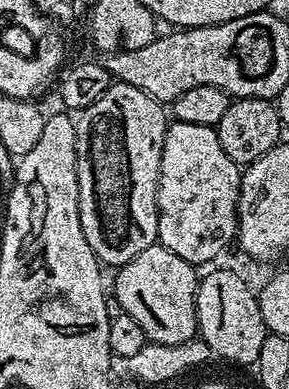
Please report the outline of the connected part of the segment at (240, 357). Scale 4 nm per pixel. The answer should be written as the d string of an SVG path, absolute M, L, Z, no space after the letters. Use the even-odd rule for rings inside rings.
M213 271L198 282L197 335L217 359L226 359L229 363L256 364L266 334L254 288L245 284L243 276L233 271Z

